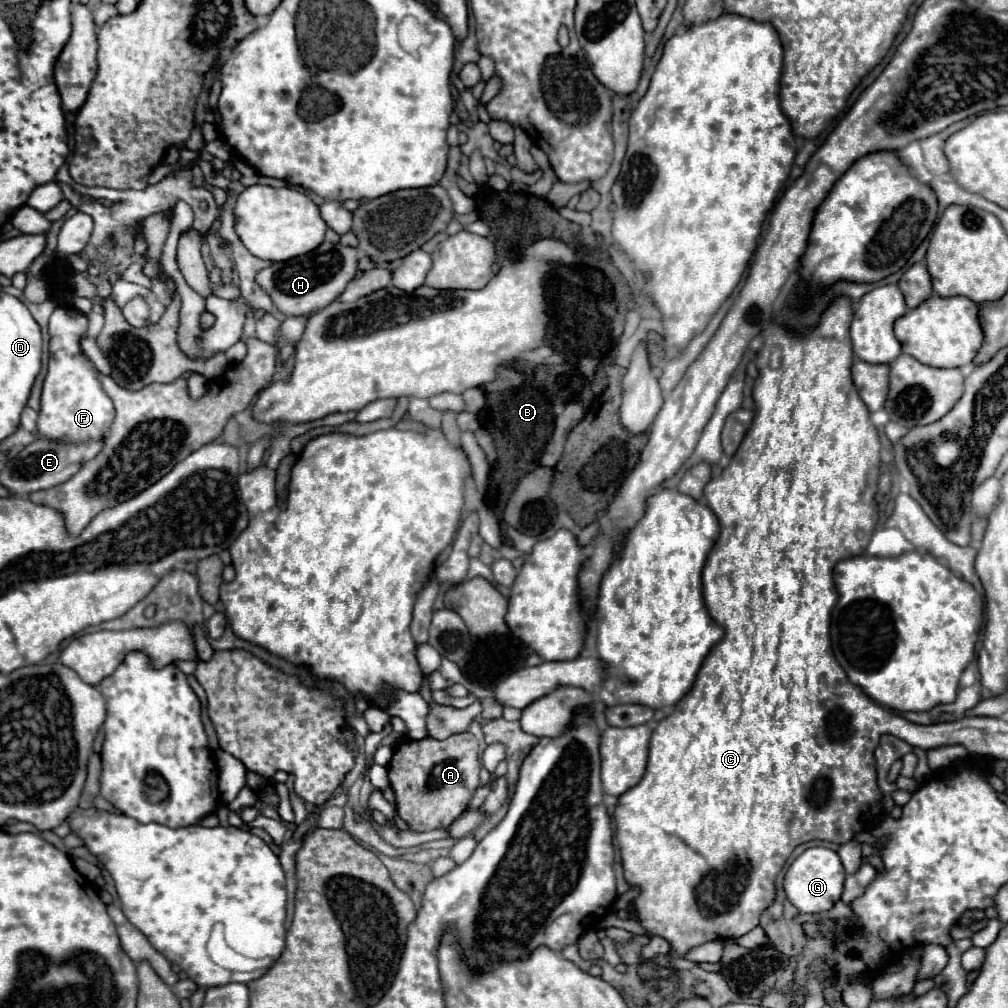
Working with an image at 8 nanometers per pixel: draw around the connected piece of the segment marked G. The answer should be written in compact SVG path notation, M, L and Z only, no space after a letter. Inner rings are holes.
M807 848L801 856L793 860L785 874L785 892L789 902L803 914L819 914L833 908L843 894L843 878L847 878L843 864L839 862L839 854L829 848Z

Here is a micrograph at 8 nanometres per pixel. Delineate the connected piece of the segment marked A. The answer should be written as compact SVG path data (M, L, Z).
M469 732L455 734L447 740L407 740L395 748L387 774L397 812L413 832L447 828L467 810L467 802L479 786L477 740Z

